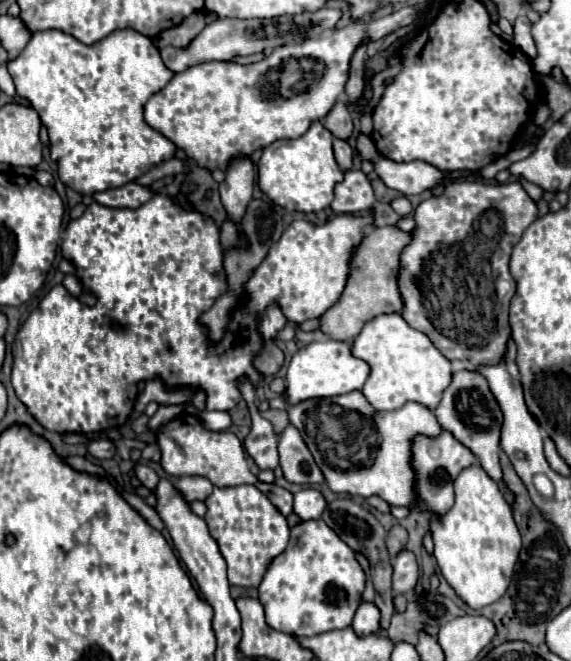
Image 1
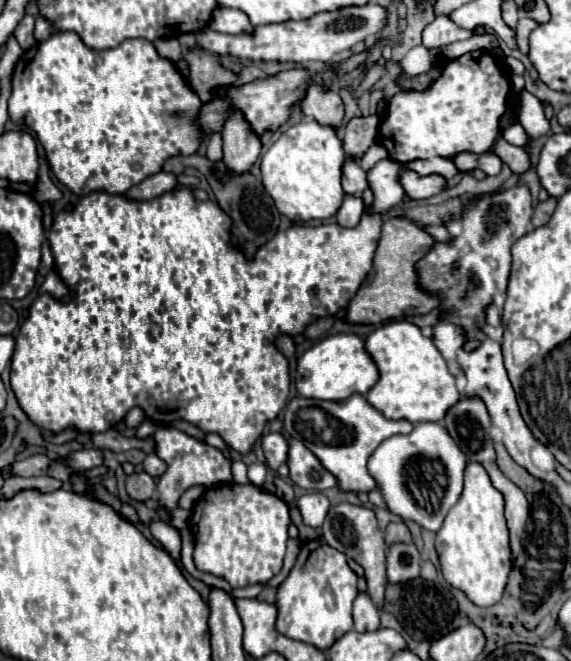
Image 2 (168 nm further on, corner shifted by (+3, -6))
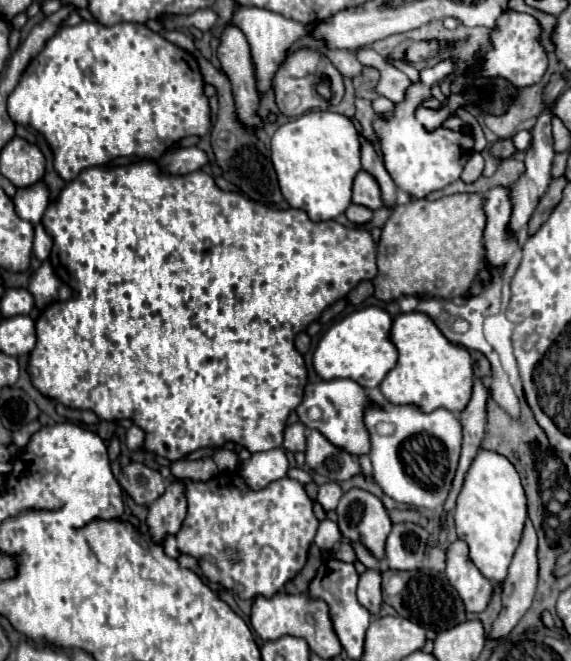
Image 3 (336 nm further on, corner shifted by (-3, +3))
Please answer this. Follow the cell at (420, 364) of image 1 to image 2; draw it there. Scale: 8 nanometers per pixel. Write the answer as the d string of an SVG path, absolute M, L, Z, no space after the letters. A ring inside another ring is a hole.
M388 321L380 325L366 339L366 349L378 363L380 371L380 381L368 391L366 399L388 419L406 419L410 423L442 421L448 409L460 401L456 379L448 371L444 357L436 349L434 341L424 337L414 323Z

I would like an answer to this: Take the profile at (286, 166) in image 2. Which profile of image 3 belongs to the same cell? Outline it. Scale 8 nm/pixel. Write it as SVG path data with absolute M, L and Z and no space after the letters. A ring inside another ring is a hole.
M306 112L296 120L282 124L272 136L272 164L278 176L282 196L292 208L298 208L310 216L310 220L332 220L340 216L352 202L352 180L362 168L360 164L360 136L348 116L336 112Z

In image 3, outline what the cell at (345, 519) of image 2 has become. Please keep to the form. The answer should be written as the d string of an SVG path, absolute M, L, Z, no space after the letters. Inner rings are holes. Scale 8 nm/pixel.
M360 488L348 490L342 496L336 514L344 540L364 544L378 560L386 556L384 548L392 522L384 504L374 494Z

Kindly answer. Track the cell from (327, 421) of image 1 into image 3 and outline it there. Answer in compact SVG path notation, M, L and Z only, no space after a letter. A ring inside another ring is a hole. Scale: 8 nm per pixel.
M320 380L304 388L304 398L302 398L302 404L296 408L296 414L304 426L322 432L336 448L342 448L352 456L362 456L370 452L370 432L364 424L364 410L370 406L372 406L372 400L364 392L364 388L354 380L330 380L330 382ZM312 406L318 406L322 410L320 420L308 418L308 410Z

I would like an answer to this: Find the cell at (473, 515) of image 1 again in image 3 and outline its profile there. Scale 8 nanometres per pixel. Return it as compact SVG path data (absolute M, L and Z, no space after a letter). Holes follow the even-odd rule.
M480 450L466 472L462 490L456 498L454 524L460 540L468 544L468 556L484 578L502 582L508 574L514 550L520 542L526 520L526 496L516 468L496 452Z

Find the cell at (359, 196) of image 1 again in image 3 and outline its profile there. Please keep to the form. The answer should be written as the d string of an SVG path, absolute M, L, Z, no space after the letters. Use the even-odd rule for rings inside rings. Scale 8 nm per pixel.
M350 204L350 208L346 210L346 218L352 222L352 224L366 224L372 220L372 210L366 208L366 206L360 206L360 204Z

